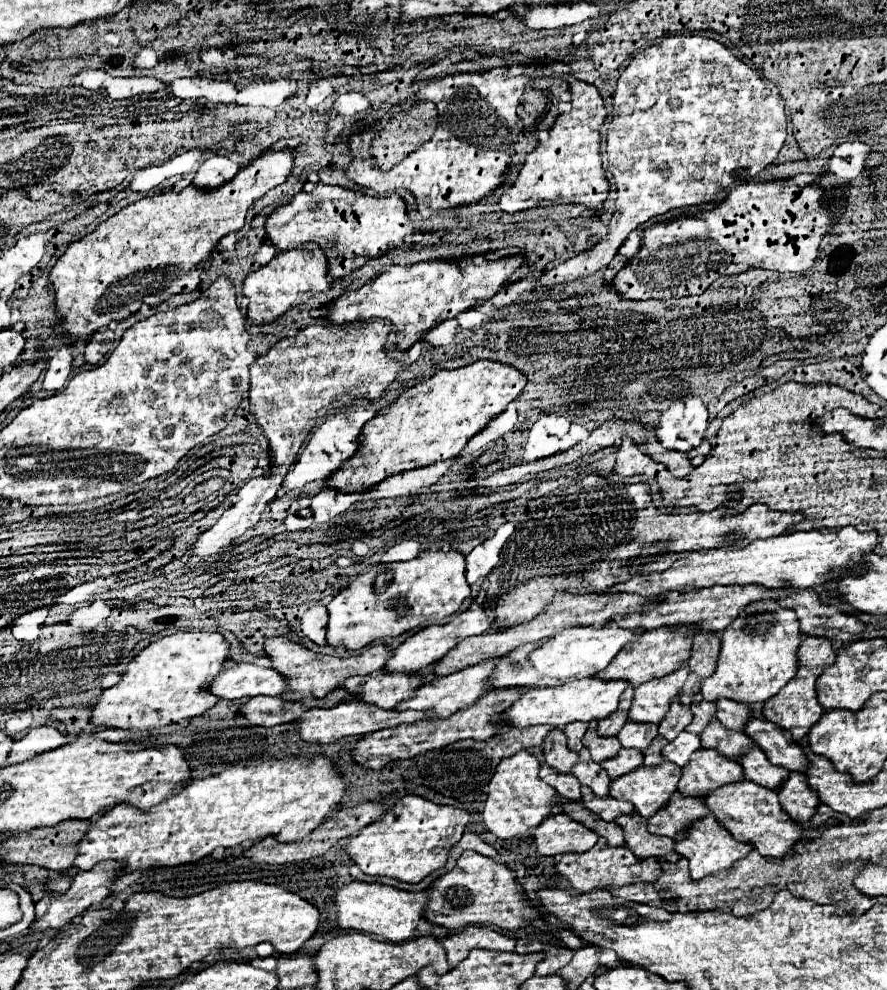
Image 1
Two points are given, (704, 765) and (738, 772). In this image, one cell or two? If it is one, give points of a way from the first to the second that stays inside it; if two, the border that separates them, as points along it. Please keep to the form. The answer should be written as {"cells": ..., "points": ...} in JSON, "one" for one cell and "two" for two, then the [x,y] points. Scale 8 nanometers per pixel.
{"cells":"one","points":[[736,770]]}

